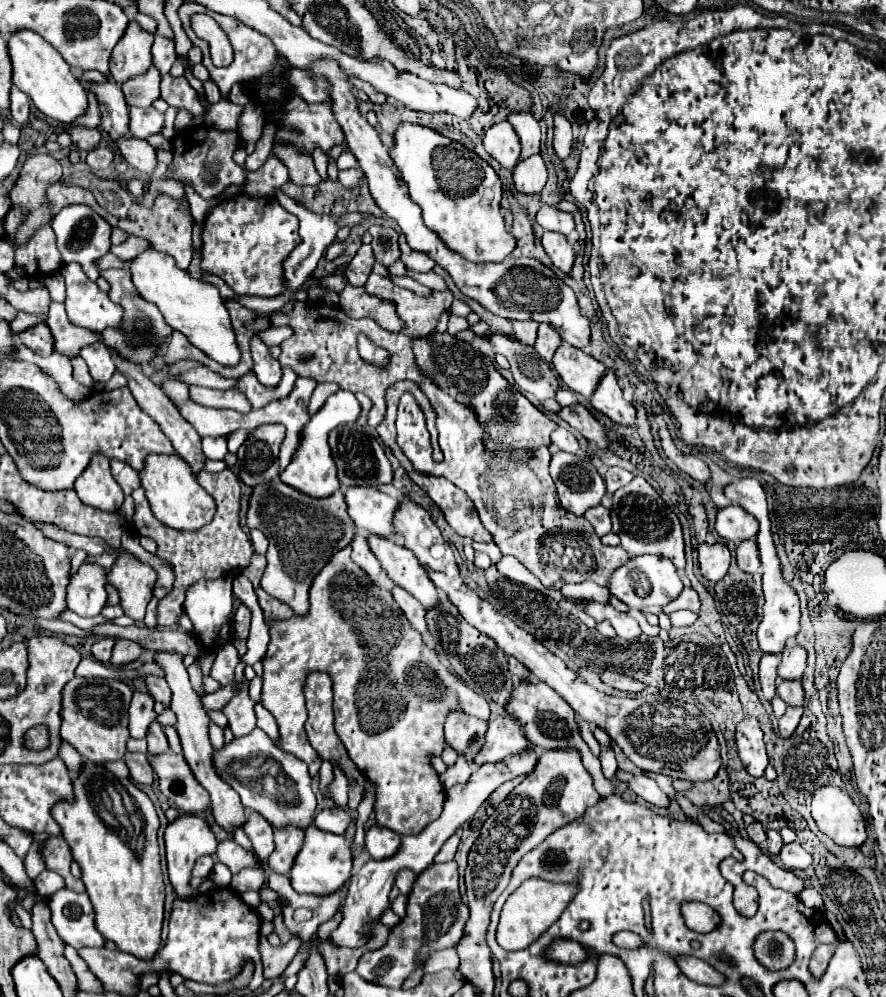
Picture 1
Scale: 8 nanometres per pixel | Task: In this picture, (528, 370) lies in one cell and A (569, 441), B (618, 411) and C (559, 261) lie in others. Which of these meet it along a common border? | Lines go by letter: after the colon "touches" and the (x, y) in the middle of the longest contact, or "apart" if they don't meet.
A: apart
B: apart
C: apart

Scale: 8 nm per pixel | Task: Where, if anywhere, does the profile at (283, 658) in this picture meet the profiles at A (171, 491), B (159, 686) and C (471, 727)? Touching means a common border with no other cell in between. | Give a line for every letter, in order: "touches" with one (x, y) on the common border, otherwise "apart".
A: apart
B: apart
C: touches (463, 713)

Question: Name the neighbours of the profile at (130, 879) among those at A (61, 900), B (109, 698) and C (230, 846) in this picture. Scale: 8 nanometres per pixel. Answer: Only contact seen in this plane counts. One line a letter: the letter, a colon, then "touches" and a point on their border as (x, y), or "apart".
A: touches (94, 916)
B: touches (94, 762)
C: apart

